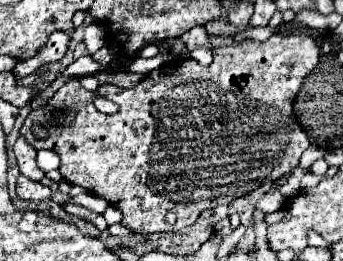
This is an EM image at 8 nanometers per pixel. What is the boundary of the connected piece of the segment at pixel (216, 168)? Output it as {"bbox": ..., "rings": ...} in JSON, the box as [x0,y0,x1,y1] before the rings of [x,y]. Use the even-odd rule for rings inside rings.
{"bbox":[20,35,321,233],"rings":[[[272,35],[270,39],[266,41],[252,41],[252,39],[246,39],[242,43],[234,43],[230,47],[222,47],[222,49],[216,49],[214,53],[214,61],[208,65],[208,67],[202,67],[198,65],[194,59],[182,59],[174,65],[162,65],[154,71],[150,71],[148,75],[144,75],[144,79],[132,87],[132,89],[120,89],[116,85],[100,85],[96,91],[89,91],[84,89],[80,85],[80,81],[72,79],[68,81],[64,87],[60,87],[54,97],[38,107],[38,109],[32,109],[20,129],[20,133],[26,137],[26,141],[34,147],[34,149],[50,149],[50,151],[56,151],[60,155],[60,167],[58,171],[62,173],[62,177],[72,183],[72,185],[80,185],[84,189],[88,189],[90,193],[106,199],[110,205],[114,205],[120,213],[122,213],[122,225],[128,227],[130,231],[136,231],[136,233],[158,233],[158,231],[182,231],[186,229],[188,225],[192,225],[198,215],[204,211],[204,209],[214,209],[222,203],[232,203],[234,199],[254,191],[256,187],[260,187],[262,183],[274,183],[278,177],[282,177],[284,173],[290,173],[298,161],[300,161],[300,155],[306,151],[306,147],[310,145],[310,139],[306,137],[306,133],[302,131],[302,127],[298,125],[296,117],[294,117],[294,97],[304,81],[304,77],[318,65],[320,62],[321,50],[318,47],[316,41],[310,37],[310,35]],[[96,97],[104,97],[112,103],[118,105],[118,113],[114,115],[106,115],[106,113],[100,113],[94,105],[94,99]],[[56,113],[62,113],[60,119],[56,119]],[[32,123],[44,123],[50,131],[50,137],[48,139],[36,139],[30,131]],[[168,213],[174,213],[174,223],[168,223],[166,221],[166,215]]]}

